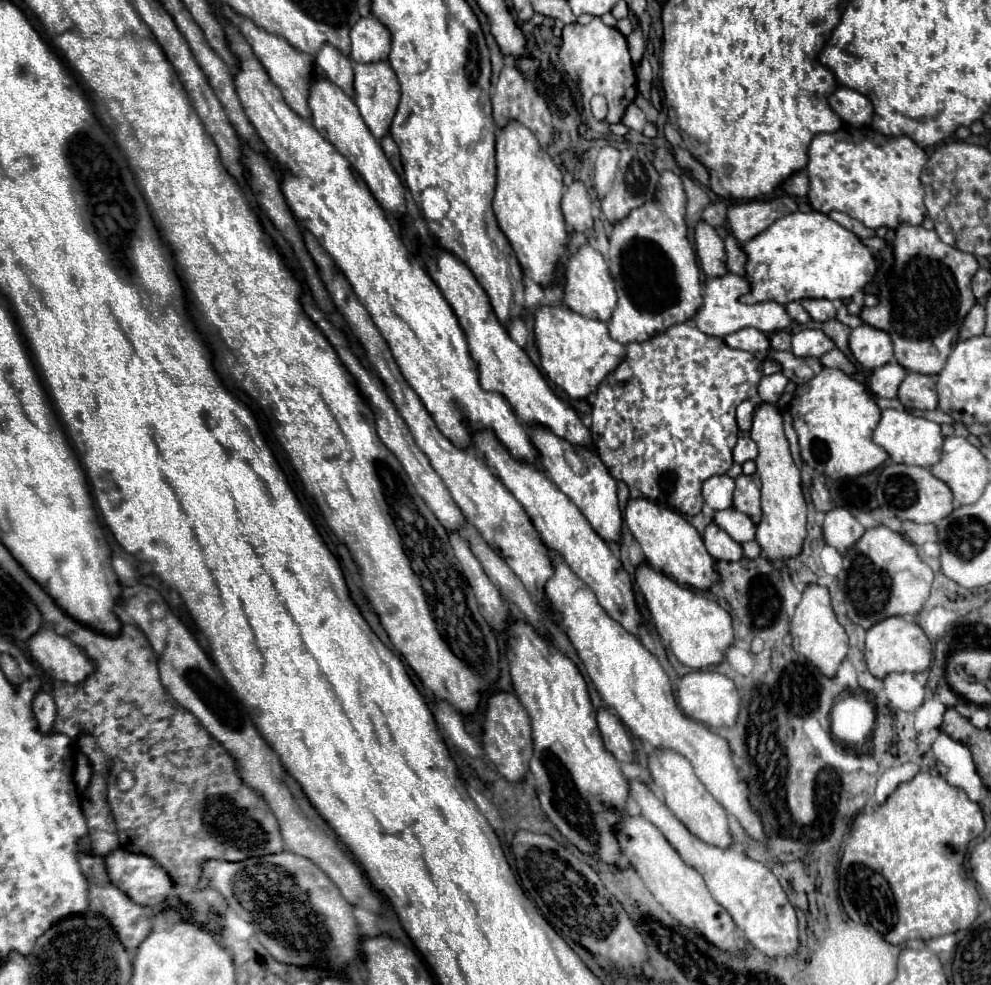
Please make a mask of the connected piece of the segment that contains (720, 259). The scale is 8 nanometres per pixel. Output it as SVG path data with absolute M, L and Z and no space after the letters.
M700 221L696 225L694 233L696 241L696 253L700 259L700 265L708 277L722 277L728 273L726 269L726 251L724 241L716 233L714 227L710 227L706 221Z

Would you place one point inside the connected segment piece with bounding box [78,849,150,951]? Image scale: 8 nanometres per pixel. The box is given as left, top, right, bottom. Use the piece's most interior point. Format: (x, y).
(131, 923)

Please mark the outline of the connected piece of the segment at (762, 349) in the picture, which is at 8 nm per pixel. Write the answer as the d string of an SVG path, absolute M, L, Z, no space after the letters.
M748 327L748 329L740 329L728 337L724 337L726 345L732 347L732 349L742 349L742 351L748 351L752 353L756 359L760 357L768 357L770 355L770 341L768 341L768 335L754 329L754 327Z

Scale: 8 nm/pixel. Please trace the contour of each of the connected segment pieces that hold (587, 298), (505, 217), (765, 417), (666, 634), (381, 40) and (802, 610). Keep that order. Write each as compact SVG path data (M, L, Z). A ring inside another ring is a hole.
M590 245L580 247L578 253L568 259L566 271L564 271L564 303L566 303L566 307L570 307L572 311L576 311L584 317L608 323L616 309L616 301L618 301L616 287L614 287L610 269L608 269L602 253L598 253Z
M518 121L506 125L496 135L496 163L498 183L494 195L494 213L500 229L508 237L524 275L534 283L548 287L558 281L556 265L568 249L568 231L560 209L562 173L552 157L540 147L530 129Z
M760 403L754 411L752 441L758 445L756 467L762 481L762 521L758 523L756 541L770 561L786 561L796 557L806 537L806 501L800 487L800 469L794 465L784 433L783 417L776 405Z
M648 565L636 567L636 583L644 593L660 639L670 643L670 649L680 663L690 669L712 669L726 659L726 651L734 643L732 619L726 609L692 589L676 585L670 577Z
M374 15L360 17L350 31L350 41L350 59L356 63L386 61L390 55L390 31Z
M810 583L804 589L802 601L796 607L796 613L790 621L790 635L792 635L792 647L796 653L804 655L812 665L816 665L826 677L834 677L838 671L838 665L844 661L848 651L848 635L844 627L838 623L832 605L830 605L830 593L826 587Z

